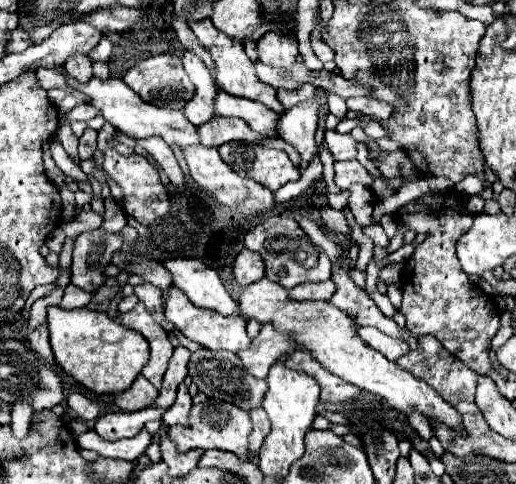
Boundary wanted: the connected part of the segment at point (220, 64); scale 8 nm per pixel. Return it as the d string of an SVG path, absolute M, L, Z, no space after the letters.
M203 20L203 22L199 23L189 22L189 26L199 40L199 43L203 44L205 48L209 48L209 52L211 52L215 64L217 64L213 76L215 76L215 80L221 84L221 88L223 88L227 94L263 102L265 106L269 106L269 108L275 110L277 114L283 114L283 112L285 112L283 104L277 100L277 90L275 90L273 86L269 86L269 84L259 82L259 78L255 76L253 62L251 62L249 56L245 54L245 48L243 48L243 42L241 42L241 40L231 40L231 36L223 36L223 32L219 32L219 30L211 24L211 20Z

